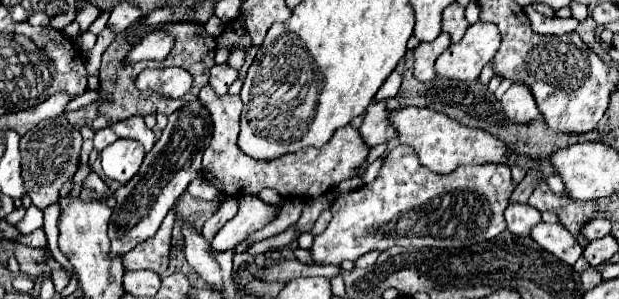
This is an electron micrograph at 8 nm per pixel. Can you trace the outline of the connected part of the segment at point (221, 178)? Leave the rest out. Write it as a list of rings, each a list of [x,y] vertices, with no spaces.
[[[209,86],[201,88],[199,102],[207,108],[213,120],[213,138],[209,148],[203,154],[203,176],[207,182],[217,186],[219,190],[231,188],[231,196],[247,196],[259,194],[261,188],[273,188],[285,198],[311,198],[325,194],[335,188],[339,182],[351,178],[353,170],[367,158],[369,150],[365,148],[359,132],[353,126],[343,126],[335,130],[333,138],[321,148],[305,148],[295,154],[283,154],[275,160],[255,160],[249,158],[237,144],[239,138],[239,120],[243,102],[239,96],[215,96]]]

